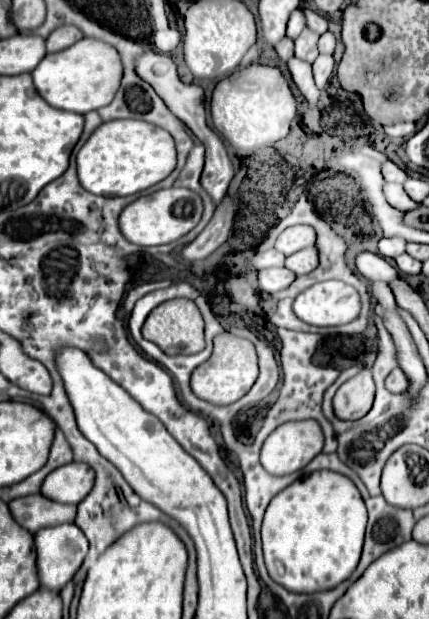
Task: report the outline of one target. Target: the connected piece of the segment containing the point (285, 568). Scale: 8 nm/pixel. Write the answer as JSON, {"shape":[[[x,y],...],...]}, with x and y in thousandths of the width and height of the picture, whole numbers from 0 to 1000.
{"shape":[[[734,761],[660,790],[627,813],[608,871],[632,935],[683,958],[767,955],[828,922],[855,850],[855,821],[823,777],[781,761]]]}

